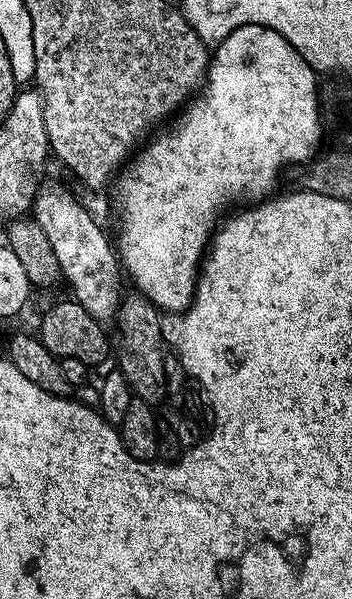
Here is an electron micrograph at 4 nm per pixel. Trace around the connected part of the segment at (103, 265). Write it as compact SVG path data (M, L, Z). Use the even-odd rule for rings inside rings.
M55 182L43 186L36 191L31 214L51 243L62 279L71 286L74 301L87 309L91 316L100 322L107 322L107 319L110 321L116 315L121 299L121 266L111 240L65 187Z

